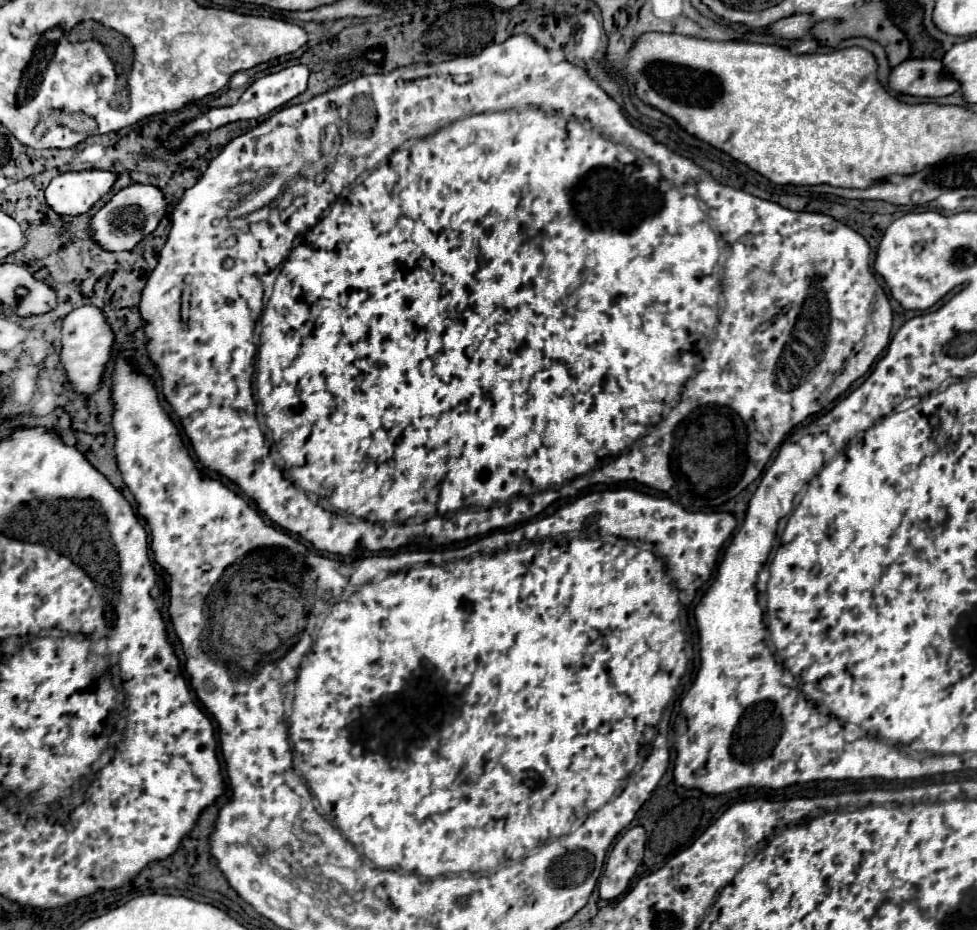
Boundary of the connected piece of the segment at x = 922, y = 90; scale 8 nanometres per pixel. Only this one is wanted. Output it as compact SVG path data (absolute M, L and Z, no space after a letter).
M913 58L895 66L889 74L889 88L897 94L917 98L939 98L953 94L959 84L941 68L939 60Z

